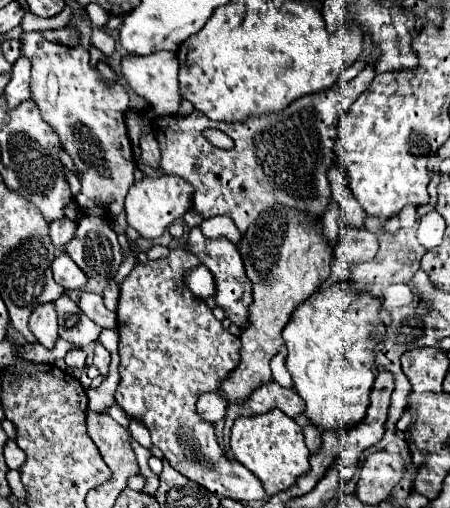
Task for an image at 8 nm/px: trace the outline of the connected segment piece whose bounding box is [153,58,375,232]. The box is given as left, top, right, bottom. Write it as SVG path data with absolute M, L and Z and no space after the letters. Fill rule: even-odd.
M367 58L367 66L351 80L351 82L337 83L337 86L301 96L293 100L285 110L263 114L263 116L249 116L243 122L213 122L205 114L199 114L193 110L189 116L159 116L153 122L153 134L157 136L159 148L161 148L161 170L165 174L175 174L185 178L193 184L195 196L193 196L193 208L201 212L205 218L213 218L219 214L227 214L235 220L237 228L243 232L255 218L267 210L273 204L285 204L297 210L303 210L311 216L319 216L321 208L317 208L317 196L331 196L331 186L327 180L327 170L335 162L335 138L337 138L337 126L343 114L347 114L349 106L357 100L359 94L363 94L371 80L375 78L375 60ZM205 128L217 128L233 138L235 146L231 150L221 150L211 146L207 140L203 140Z

